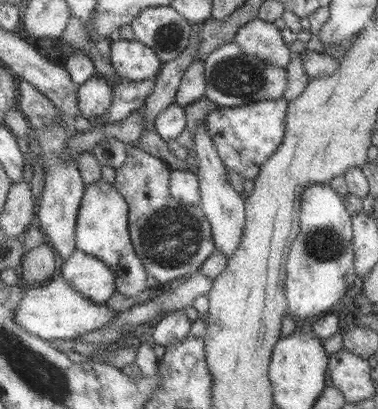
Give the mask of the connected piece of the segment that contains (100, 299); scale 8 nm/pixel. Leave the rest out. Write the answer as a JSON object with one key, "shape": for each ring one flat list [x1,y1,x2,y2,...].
{"shape":[[78,249,61,266,60,276,91,302,107,304,117,292,117,274,102,259]]}

